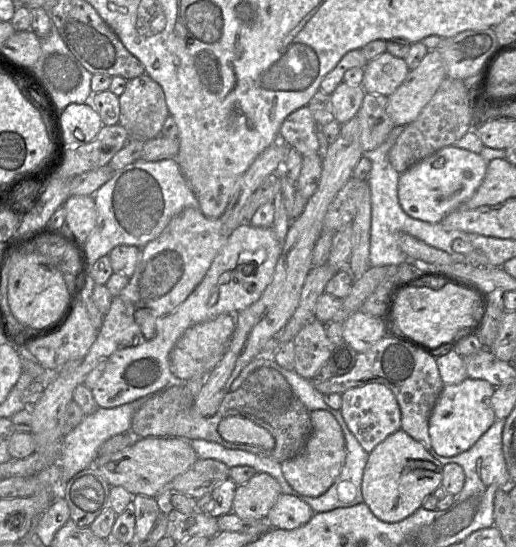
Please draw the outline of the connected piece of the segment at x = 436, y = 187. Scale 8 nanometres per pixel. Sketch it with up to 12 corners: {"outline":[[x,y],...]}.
{"outline":[[446,146],[400,174],[399,204],[439,223],[489,162]]}

